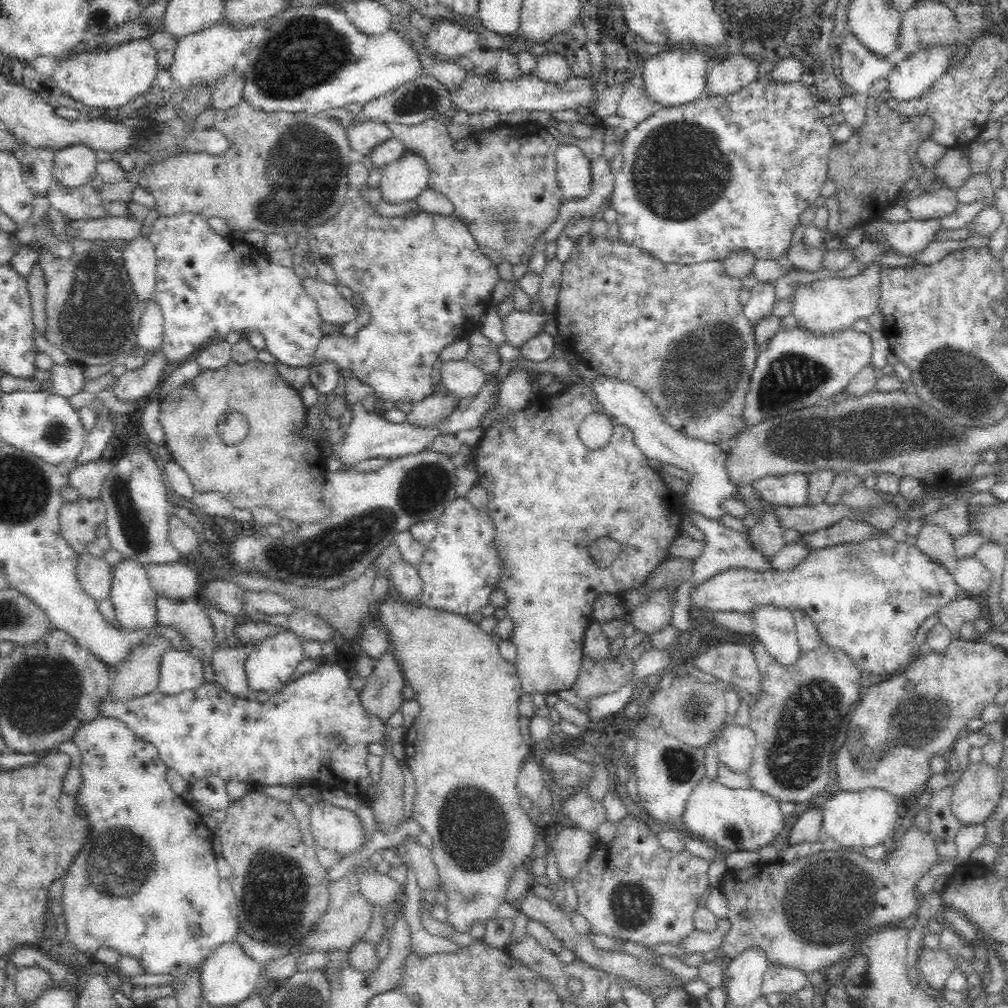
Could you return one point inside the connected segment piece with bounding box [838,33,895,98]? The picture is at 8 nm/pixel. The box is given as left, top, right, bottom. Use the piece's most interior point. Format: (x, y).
(859, 69)

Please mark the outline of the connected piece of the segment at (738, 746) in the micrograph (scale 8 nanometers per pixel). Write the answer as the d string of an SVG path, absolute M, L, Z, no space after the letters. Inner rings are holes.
M730 725L716 740L719 761L730 772L748 772L753 762L755 734L749 726Z

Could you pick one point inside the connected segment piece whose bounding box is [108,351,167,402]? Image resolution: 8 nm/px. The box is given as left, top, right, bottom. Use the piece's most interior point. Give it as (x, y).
(133, 385)

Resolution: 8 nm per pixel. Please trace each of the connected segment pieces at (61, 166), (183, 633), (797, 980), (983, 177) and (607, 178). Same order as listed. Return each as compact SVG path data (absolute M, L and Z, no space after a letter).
M84 145L59 150L53 160L53 184L68 189L84 186L96 176L96 153Z
M157 596L155 599L156 622L160 629L175 633L180 643L198 648L199 655L212 656L215 651L210 645L212 625L205 614L205 608L195 598L184 601Z
M769 966L763 978L761 987L761 996L767 1000L772 994L788 994L790 997L795 997L795 994L807 988L810 980L804 974L780 966Z
M987 173L971 174L966 184L956 191L961 204L978 203L981 209L997 209L997 189L990 183Z
M602 156L595 157L590 161L588 194L562 203L556 222L548 228L543 236L543 240L546 242L556 241L560 235L564 234L562 230L572 218L593 218L595 220L606 206L608 196L614 186L614 175L610 171L608 160Z

